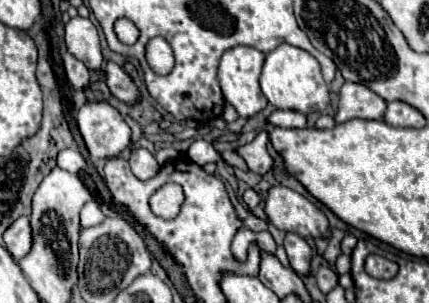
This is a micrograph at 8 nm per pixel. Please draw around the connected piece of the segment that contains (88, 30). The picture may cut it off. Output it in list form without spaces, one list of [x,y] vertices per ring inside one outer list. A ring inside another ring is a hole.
[[[72,17],[66,23],[66,47],[68,51],[80,59],[88,69],[100,69],[102,53],[96,25],[88,17]]]

